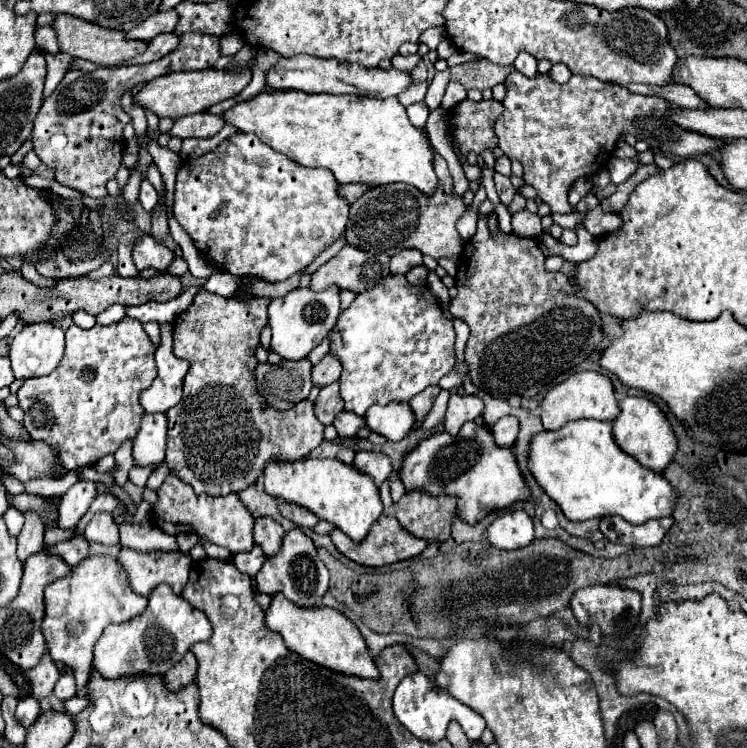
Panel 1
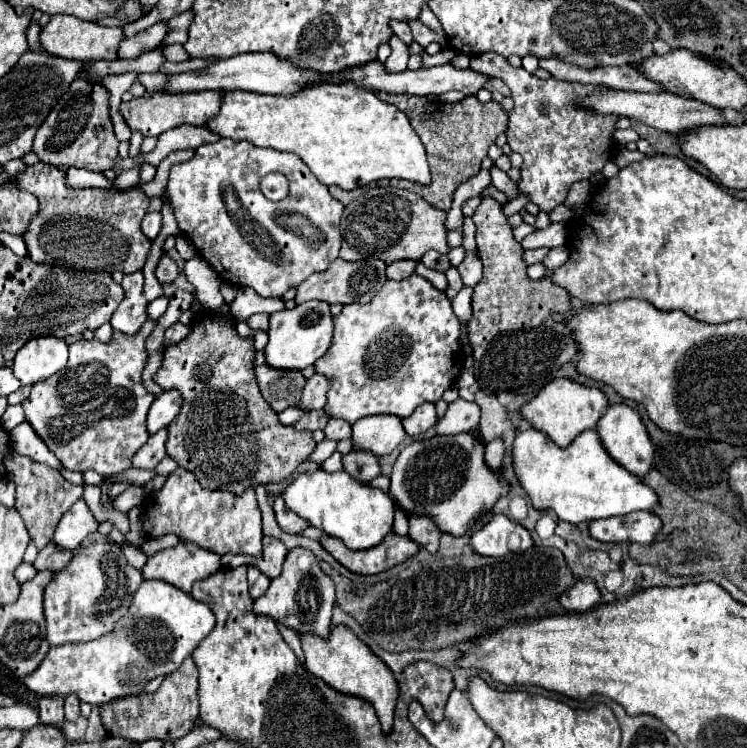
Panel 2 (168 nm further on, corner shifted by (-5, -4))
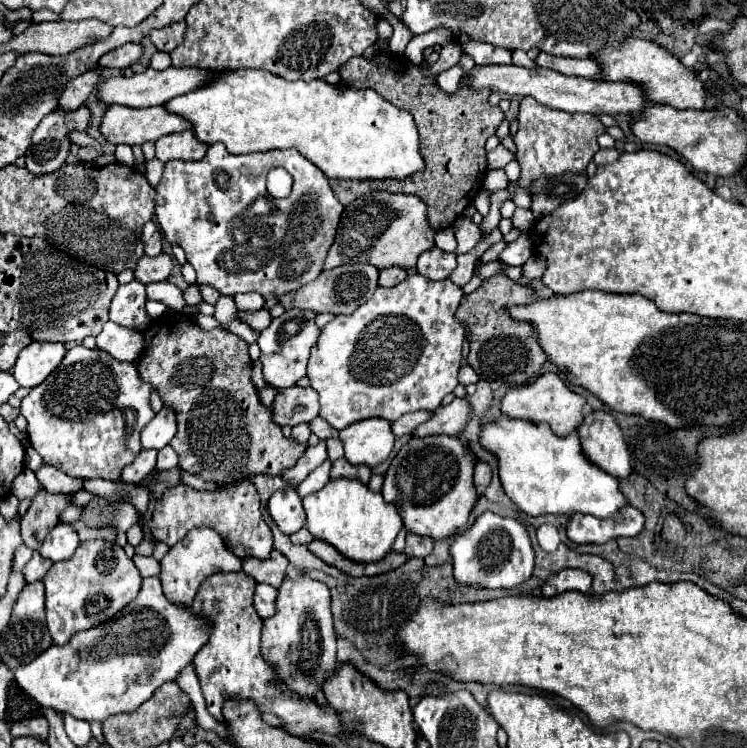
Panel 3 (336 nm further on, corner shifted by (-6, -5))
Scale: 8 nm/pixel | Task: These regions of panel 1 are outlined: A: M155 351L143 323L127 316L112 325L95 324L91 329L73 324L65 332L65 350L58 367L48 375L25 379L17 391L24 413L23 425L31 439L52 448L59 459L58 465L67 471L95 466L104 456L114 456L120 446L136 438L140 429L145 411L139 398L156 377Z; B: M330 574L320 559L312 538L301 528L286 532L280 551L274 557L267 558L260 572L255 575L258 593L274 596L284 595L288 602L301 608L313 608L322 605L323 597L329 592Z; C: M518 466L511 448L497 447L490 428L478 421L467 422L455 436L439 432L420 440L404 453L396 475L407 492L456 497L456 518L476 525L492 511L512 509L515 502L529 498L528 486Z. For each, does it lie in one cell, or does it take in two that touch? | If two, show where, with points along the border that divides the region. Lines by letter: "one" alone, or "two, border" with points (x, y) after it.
A: one
B: one
C: one

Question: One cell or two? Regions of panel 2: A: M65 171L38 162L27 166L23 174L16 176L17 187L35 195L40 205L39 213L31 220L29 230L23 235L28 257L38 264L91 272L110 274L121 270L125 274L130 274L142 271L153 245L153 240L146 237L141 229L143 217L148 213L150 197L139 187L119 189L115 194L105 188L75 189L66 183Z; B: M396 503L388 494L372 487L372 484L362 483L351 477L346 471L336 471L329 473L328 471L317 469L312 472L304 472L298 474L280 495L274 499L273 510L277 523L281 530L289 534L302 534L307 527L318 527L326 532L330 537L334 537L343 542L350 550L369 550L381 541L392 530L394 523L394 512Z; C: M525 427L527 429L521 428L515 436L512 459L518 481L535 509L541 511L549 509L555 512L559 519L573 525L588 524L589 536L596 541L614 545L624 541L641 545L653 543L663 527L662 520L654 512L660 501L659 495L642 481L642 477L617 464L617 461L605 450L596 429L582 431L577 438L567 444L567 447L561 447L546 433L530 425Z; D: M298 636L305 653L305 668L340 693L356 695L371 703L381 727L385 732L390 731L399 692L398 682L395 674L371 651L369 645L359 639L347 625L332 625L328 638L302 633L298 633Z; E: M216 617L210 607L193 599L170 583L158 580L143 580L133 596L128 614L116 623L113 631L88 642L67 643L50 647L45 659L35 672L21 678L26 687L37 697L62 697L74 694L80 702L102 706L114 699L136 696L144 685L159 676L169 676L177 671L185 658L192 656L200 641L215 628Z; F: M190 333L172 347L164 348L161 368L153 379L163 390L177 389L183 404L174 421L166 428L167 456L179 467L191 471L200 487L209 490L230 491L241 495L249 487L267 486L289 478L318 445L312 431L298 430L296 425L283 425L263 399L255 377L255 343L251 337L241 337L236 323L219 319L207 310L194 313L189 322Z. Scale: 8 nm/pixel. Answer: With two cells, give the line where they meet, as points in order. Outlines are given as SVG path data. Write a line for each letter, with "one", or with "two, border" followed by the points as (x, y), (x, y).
A: one
B: two, border (281, 494), (280, 497), (284, 502), (310, 525)
C: two, border (653, 512), (636, 510), (627, 514), (598, 518), (587, 523)
D: one
E: one
F: one

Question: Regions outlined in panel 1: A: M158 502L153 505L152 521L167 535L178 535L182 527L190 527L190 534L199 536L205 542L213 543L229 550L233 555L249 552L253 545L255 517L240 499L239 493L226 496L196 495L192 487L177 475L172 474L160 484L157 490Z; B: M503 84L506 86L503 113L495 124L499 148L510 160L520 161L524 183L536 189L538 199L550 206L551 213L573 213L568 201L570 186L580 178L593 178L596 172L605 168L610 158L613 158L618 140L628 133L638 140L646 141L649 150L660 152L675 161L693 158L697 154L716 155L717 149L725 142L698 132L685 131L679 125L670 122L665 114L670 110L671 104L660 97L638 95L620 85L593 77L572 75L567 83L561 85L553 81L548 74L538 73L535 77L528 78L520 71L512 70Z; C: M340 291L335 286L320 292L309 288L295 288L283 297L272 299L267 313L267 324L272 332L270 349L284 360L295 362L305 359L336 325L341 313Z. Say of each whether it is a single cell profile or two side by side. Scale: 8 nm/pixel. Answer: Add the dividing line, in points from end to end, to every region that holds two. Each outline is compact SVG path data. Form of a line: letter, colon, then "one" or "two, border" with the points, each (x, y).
A: one
B: one
C: one

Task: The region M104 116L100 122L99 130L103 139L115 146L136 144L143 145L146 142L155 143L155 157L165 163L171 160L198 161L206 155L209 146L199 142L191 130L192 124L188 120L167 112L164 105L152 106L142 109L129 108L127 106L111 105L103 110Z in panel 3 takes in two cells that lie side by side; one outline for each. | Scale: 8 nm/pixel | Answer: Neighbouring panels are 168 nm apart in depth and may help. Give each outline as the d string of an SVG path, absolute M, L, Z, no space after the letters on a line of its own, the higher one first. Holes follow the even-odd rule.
M111 105L104 108L103 111L104 116L102 116L99 126L100 134L102 134L103 139L115 146L128 145L132 147L136 146L136 144L143 145L146 142L155 143L155 140L158 140L161 136L185 132L185 130L192 127L192 124L189 124L188 120L182 118L182 116L167 112L164 105L142 109Z
M191 129L168 134L155 140L155 157L165 163L171 160L198 161L206 155L209 146L199 142Z

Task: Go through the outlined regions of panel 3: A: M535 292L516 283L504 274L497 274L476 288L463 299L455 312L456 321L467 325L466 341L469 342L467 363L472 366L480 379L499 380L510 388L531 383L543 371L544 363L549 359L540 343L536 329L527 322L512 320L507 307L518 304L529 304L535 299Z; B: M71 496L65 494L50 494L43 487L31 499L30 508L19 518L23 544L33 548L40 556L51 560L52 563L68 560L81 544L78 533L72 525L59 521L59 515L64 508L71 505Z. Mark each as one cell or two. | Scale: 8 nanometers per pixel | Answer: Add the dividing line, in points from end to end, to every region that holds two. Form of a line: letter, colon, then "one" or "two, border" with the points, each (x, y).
A: one
B: two, border (58, 520), (41, 541), (37, 551)

